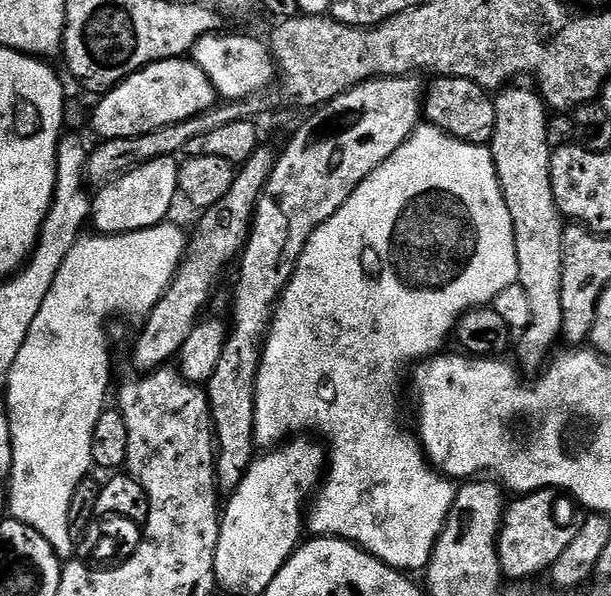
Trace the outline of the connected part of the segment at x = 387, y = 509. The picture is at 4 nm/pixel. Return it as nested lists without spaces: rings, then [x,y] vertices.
[[[426,122],[420,123],[415,133],[413,133],[383,165],[377,170],[373,170],[373,174],[369,174],[369,178],[365,178],[365,182],[361,182],[361,186],[357,186],[357,190],[353,190],[349,202],[345,202],[345,206],[341,206],[341,210],[337,210],[337,214],[333,214],[333,218],[329,218],[329,222],[322,224],[317,231],[311,235],[309,242],[305,246],[305,250],[301,254],[301,258],[297,262],[295,273],[291,275],[291,280],[285,286],[283,293],[279,295],[279,302],[275,305],[275,315],[271,317],[271,328],[268,329],[267,338],[263,342],[263,354],[259,357],[259,373],[257,374],[257,382],[255,383],[255,442],[260,449],[270,450],[284,443],[288,438],[294,437],[296,434],[315,434],[311,432],[320,432],[320,434],[323,435],[321,440],[325,445],[326,451],[329,453],[329,463],[326,465],[325,475],[317,491],[314,493],[313,499],[310,501],[309,511],[305,516],[305,528],[308,533],[311,531],[310,535],[312,537],[348,540],[349,543],[357,545],[358,548],[365,549],[371,556],[375,556],[381,562],[385,562],[389,567],[400,569],[407,574],[415,574],[418,568],[419,571],[426,569],[429,558],[433,554],[433,546],[437,542],[441,530],[447,524],[447,515],[455,501],[457,488],[448,477],[436,472],[435,469],[427,463],[418,439],[416,439],[412,433],[410,436],[410,434],[395,421],[395,415],[399,412],[399,375],[401,375],[407,367],[410,369],[416,362],[426,361],[428,358],[442,353],[444,351],[443,343],[445,343],[447,339],[449,341],[452,339],[455,331],[455,323],[457,323],[470,308],[481,308],[490,305],[492,301],[494,301],[495,296],[501,294],[501,290],[505,290],[511,284],[516,283],[518,279],[517,246],[515,245],[515,235],[513,234],[513,218],[509,218],[509,206],[505,206],[505,198],[501,194],[501,186],[497,178],[497,170],[493,166],[490,147],[482,144],[466,144],[463,140],[453,138],[449,133],[443,132],[440,128],[435,128]]]

